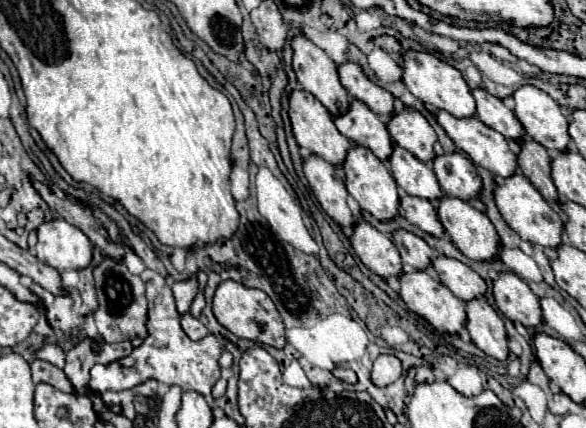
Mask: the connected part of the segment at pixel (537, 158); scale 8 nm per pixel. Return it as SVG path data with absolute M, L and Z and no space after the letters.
M526 139L524 143L520 143L520 155L518 155L520 173L524 173L530 179L530 183L542 193L542 197L550 205L560 205L562 199L558 197L558 191L554 189L554 181L550 177L550 161L552 155L536 141Z

